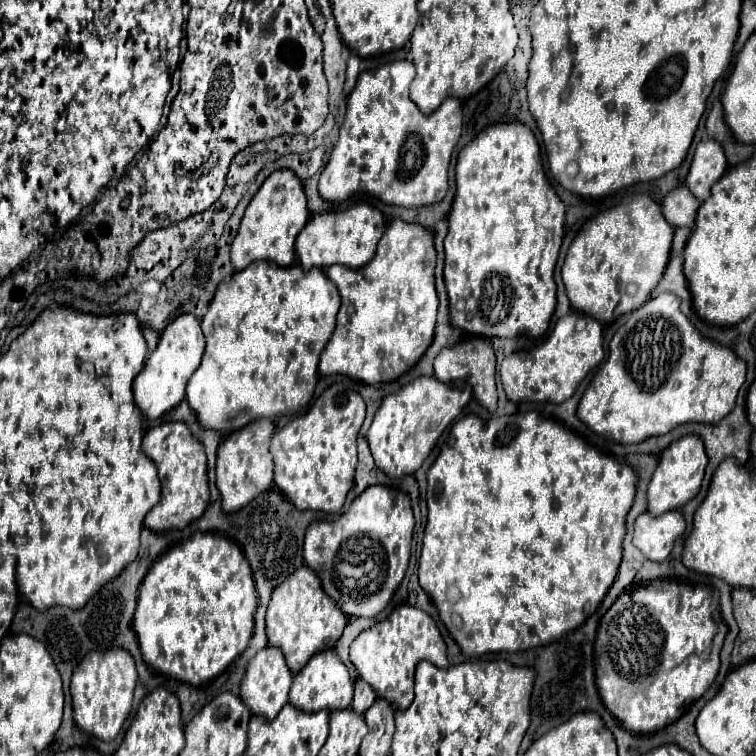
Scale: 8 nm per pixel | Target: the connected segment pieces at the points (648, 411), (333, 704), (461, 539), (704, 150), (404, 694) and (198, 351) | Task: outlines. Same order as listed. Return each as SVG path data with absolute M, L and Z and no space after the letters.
M664 292L634 310L616 330L608 360L580 400L578 418L608 440L640 444L686 422L720 422L734 408L744 380L746 362L730 348L700 336L680 312L678 296Z
M322 650L310 658L310 662L300 670L298 676L292 680L290 688L290 704L304 712L318 712L318 710L344 710L352 702L354 682L338 658L334 650Z
M518 412L512 416L494 416L482 422L478 416L460 418L442 446L438 458L428 470L428 524L422 540L418 580L422 590L432 598L438 608L440 620L458 642L464 654L480 656L486 652L518 652L550 644L568 632L580 628L600 606L604 596L614 584L622 562L622 540L626 514L636 496L638 476L630 466L620 464L616 458L598 452L584 438L576 436L556 420L542 418L536 412Z
M706 140L696 146L690 172L686 176L686 188L700 200L706 202L712 184L726 172L726 156L716 140Z
M402 604L384 622L364 630L350 646L350 660L358 676L368 682L380 698L386 698L396 708L406 710L414 700L414 670L422 660L434 662L438 668L448 666L446 644L436 628L436 622L420 608Z
M182 314L174 322L170 322L158 340L156 350L146 360L142 372L134 378L134 404L144 414L144 420L158 420L168 410L176 408L184 400L184 388L188 378L200 366L204 354L204 334L200 328L200 320L192 314Z

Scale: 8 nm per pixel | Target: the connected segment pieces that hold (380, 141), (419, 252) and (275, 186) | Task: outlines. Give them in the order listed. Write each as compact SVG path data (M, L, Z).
M396 60L358 76L338 142L318 180L324 200L344 202L364 192L404 208L442 202L448 192L450 158L462 134L462 104L458 98L448 98L434 116L424 116L408 96L414 76L414 64L408 60Z
M400 218L386 228L376 256L362 270L330 266L326 274L338 286L342 306L336 330L320 356L320 374L342 374L364 384L380 384L392 382L414 367L434 336L438 308L434 266L434 234Z
M290 170L272 172L254 194L242 216L238 232L232 240L232 266L236 270L244 270L254 260L272 260L278 262L278 266L290 266L294 262L294 240L308 220L310 212L306 208L302 182Z

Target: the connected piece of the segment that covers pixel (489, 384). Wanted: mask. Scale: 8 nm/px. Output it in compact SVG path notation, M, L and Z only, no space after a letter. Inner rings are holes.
M480 336L462 340L458 346L452 346L450 350L442 350L438 358L434 360L434 372L436 378L442 382L454 382L454 380L464 380L472 386L474 398L492 414L498 408L498 394L496 394L496 380L494 380L494 350L492 344Z

